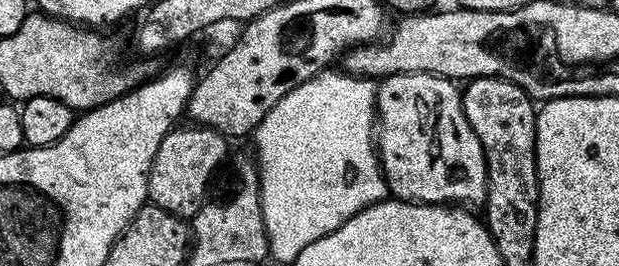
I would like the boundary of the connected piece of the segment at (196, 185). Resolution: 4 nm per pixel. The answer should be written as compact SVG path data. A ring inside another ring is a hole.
M186 125L172 128L161 140L147 177L147 197L154 205L165 208L165 212L190 220L205 205L211 173L222 164L229 142L224 135L208 126Z

